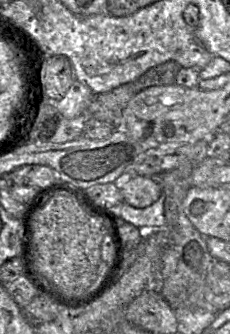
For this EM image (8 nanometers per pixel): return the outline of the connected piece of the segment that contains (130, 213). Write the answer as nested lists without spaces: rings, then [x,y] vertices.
[[[162,193],[156,202],[146,208],[135,208],[122,202],[110,209],[118,218],[143,231],[148,231],[154,228],[165,227],[164,201],[165,195]]]

